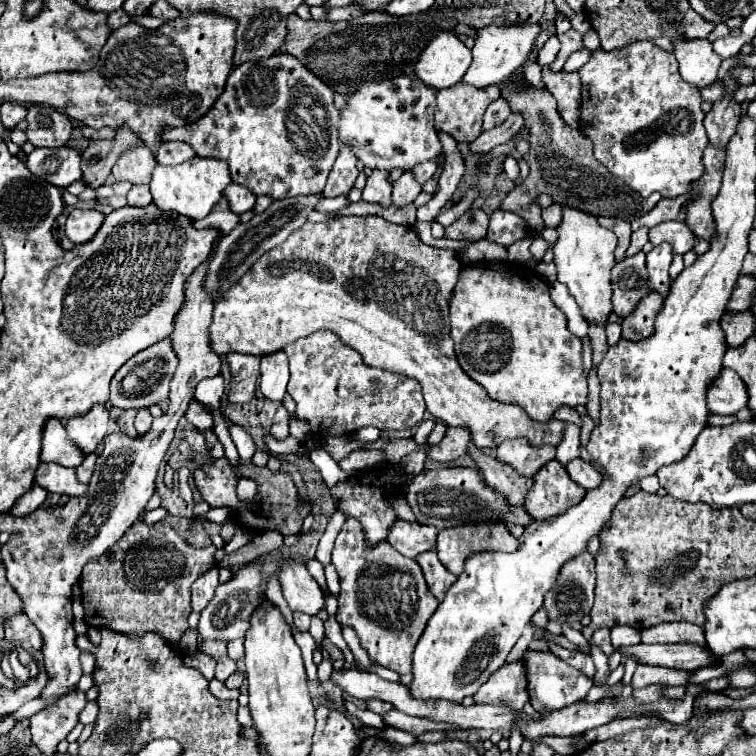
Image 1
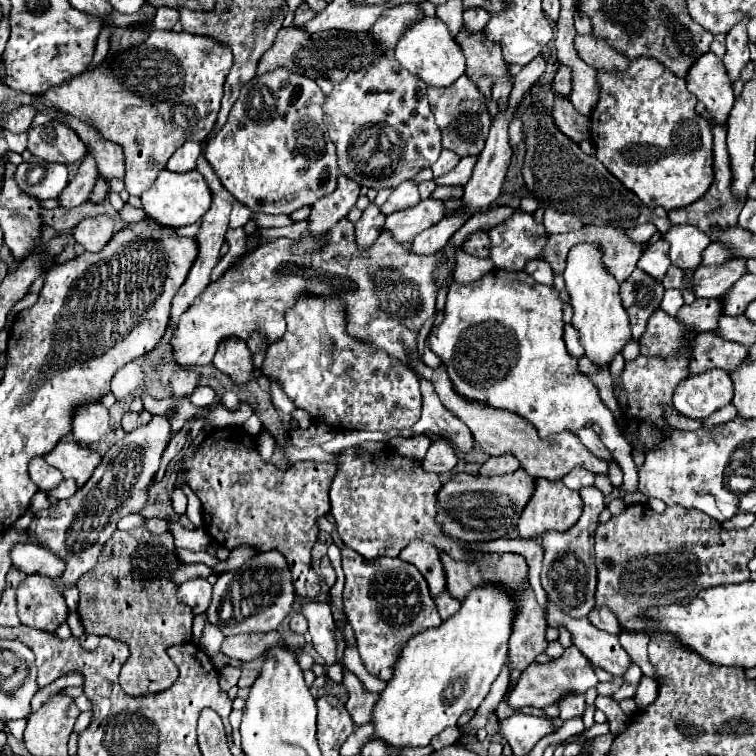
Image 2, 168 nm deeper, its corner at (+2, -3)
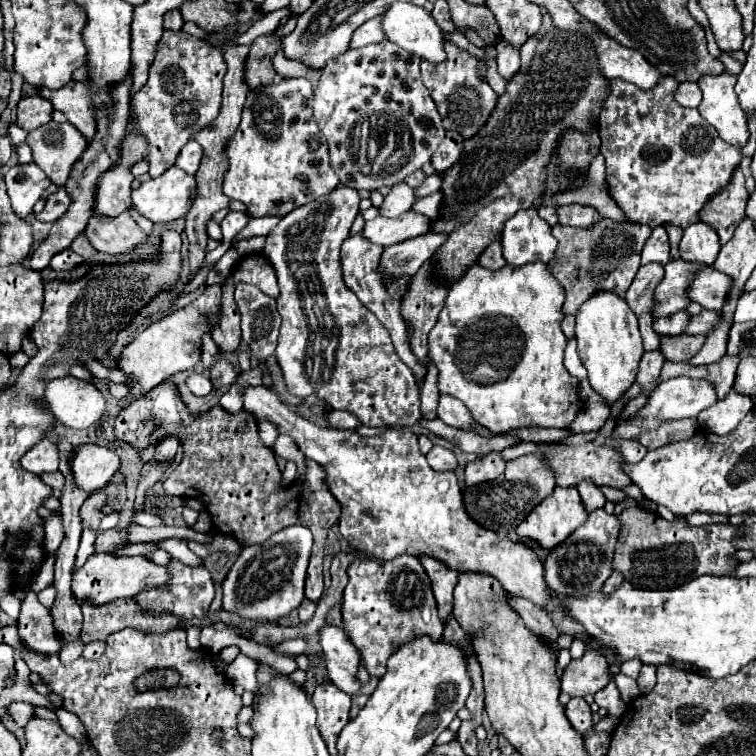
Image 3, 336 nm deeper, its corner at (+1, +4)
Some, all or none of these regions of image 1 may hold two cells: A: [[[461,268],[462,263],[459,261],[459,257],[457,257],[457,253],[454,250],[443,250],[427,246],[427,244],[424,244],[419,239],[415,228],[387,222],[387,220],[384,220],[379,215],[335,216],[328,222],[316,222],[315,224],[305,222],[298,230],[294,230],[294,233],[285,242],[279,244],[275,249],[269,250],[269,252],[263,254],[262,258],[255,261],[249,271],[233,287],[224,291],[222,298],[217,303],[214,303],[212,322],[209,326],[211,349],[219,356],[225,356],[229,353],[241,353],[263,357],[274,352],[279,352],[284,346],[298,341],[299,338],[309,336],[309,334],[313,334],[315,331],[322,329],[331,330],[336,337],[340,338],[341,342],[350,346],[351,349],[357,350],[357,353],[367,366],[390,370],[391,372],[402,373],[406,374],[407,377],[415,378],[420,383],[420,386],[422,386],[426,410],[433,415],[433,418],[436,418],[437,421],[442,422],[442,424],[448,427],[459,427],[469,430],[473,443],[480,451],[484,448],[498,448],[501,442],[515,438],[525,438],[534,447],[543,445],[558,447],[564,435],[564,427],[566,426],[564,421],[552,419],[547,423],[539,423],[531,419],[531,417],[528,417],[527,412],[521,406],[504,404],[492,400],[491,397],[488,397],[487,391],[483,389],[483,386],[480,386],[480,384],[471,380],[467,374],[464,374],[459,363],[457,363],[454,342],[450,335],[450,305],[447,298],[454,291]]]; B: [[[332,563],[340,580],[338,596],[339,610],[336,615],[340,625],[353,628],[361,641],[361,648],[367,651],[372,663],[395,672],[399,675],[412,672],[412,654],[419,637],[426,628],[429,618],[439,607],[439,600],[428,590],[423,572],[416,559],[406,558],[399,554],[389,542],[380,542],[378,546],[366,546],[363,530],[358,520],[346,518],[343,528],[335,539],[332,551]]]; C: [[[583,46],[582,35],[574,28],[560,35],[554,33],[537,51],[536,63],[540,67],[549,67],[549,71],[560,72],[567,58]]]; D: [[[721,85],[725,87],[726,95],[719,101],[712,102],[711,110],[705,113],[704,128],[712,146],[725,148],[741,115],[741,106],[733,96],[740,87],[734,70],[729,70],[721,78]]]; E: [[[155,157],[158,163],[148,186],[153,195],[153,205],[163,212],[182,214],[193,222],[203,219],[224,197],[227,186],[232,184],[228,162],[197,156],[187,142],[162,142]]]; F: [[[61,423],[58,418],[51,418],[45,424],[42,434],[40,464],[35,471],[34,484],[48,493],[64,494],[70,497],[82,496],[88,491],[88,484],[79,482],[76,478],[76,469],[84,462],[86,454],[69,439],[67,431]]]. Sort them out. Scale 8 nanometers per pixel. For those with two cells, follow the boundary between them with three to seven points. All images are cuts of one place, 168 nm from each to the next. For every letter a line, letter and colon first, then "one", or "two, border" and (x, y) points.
A: one
B: one
C: two, border (557, 35), (559, 48), (556, 57), (547, 66)
D: one
E: two, border (196, 156), (177, 165), (157, 163)
F: two, border (40, 461), (58, 463), (75, 469)

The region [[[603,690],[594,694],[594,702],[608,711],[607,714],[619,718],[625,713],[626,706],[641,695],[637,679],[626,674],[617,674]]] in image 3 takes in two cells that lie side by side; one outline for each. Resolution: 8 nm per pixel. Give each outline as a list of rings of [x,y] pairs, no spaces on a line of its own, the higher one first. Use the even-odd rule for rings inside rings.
[[[617,674],[612,678],[620,692],[620,698],[622,698],[625,705],[628,706],[630,702],[633,702],[635,698],[641,695],[641,691],[638,687],[637,679],[630,678],[626,674]]]
[[[611,680],[603,690],[594,694],[594,702],[600,706],[599,708],[607,710],[607,714],[619,718],[624,715],[626,709],[625,702],[620,697],[620,692],[614,680]]]

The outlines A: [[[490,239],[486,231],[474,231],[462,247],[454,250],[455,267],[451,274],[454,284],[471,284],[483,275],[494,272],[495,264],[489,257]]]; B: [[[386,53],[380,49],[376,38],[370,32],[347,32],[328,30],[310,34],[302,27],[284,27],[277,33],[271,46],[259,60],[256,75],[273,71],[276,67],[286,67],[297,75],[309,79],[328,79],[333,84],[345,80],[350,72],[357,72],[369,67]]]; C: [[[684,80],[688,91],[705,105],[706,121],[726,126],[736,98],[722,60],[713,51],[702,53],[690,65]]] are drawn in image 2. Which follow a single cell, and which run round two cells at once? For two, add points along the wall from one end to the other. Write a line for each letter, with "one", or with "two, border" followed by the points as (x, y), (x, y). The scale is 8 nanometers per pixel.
A: two, border (462, 247), (473, 256), (488, 257)
B: one
C: one

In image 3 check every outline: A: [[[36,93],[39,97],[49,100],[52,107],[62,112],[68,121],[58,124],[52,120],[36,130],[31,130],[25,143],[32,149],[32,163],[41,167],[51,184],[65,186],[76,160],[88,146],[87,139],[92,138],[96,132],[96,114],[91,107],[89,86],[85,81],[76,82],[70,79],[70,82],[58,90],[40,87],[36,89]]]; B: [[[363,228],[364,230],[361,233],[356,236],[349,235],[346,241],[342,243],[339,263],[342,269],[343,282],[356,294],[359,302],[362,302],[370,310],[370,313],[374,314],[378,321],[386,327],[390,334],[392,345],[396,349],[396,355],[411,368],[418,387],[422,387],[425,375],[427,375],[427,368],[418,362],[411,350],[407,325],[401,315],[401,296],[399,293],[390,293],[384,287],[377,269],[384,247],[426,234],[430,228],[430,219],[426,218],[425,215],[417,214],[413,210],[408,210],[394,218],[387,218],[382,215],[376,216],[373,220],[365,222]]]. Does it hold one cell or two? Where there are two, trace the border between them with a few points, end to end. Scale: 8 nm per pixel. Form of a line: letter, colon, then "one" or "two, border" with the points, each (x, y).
A: two, border (68, 121), (78, 130), (86, 139)
B: two, border (361, 232), (365, 240), (372, 241), (383, 247)

